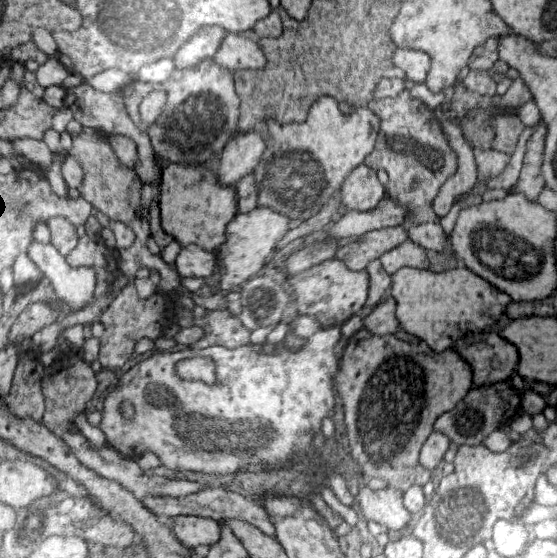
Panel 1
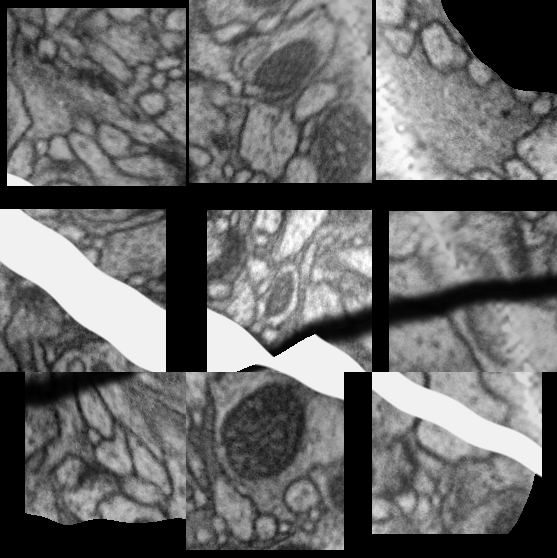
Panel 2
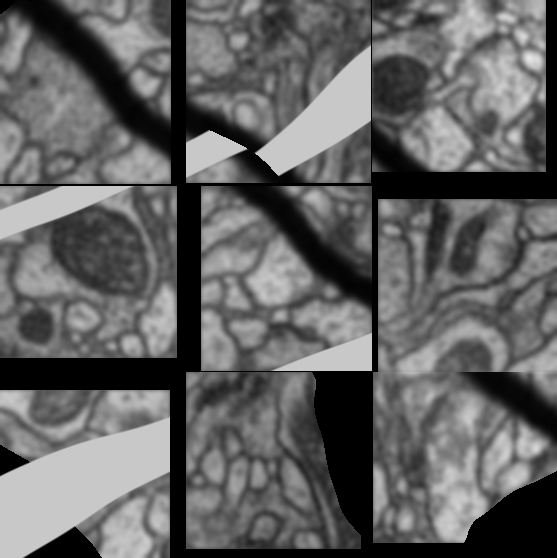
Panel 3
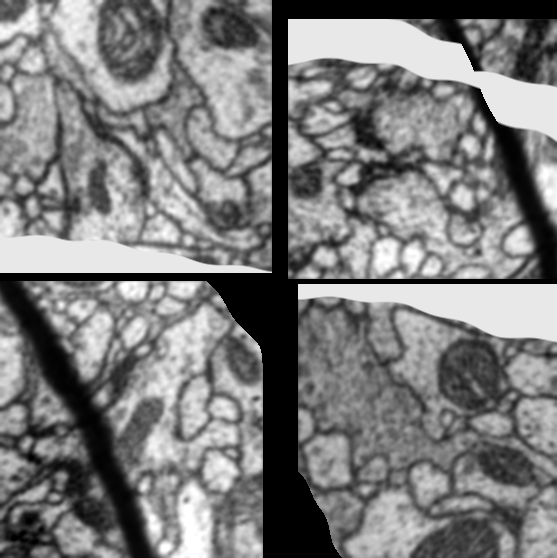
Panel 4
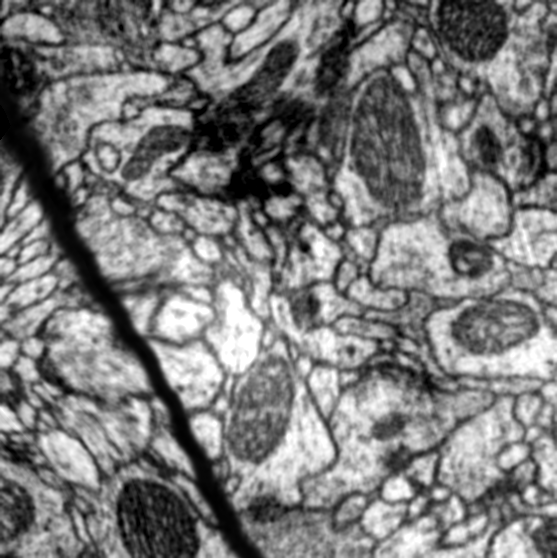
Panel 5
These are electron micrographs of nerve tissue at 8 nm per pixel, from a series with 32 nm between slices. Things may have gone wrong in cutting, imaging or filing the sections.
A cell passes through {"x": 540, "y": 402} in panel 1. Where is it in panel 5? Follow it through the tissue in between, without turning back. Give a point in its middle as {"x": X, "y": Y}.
{"x": 553, "y": 154}

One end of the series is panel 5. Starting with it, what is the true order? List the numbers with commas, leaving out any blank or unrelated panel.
5, 4, 3, 2, 1

